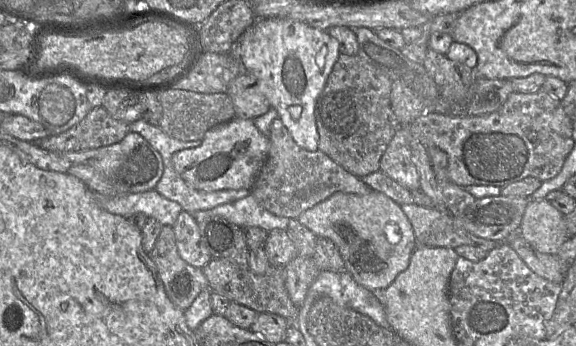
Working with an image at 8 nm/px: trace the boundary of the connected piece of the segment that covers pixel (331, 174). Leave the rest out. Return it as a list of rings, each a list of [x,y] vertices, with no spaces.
[[[279,117],[271,124],[269,139],[268,157],[251,193],[261,206],[276,216],[296,219],[303,211],[336,192],[365,195],[372,191],[359,177],[346,171],[322,151],[311,152],[298,146]]]

